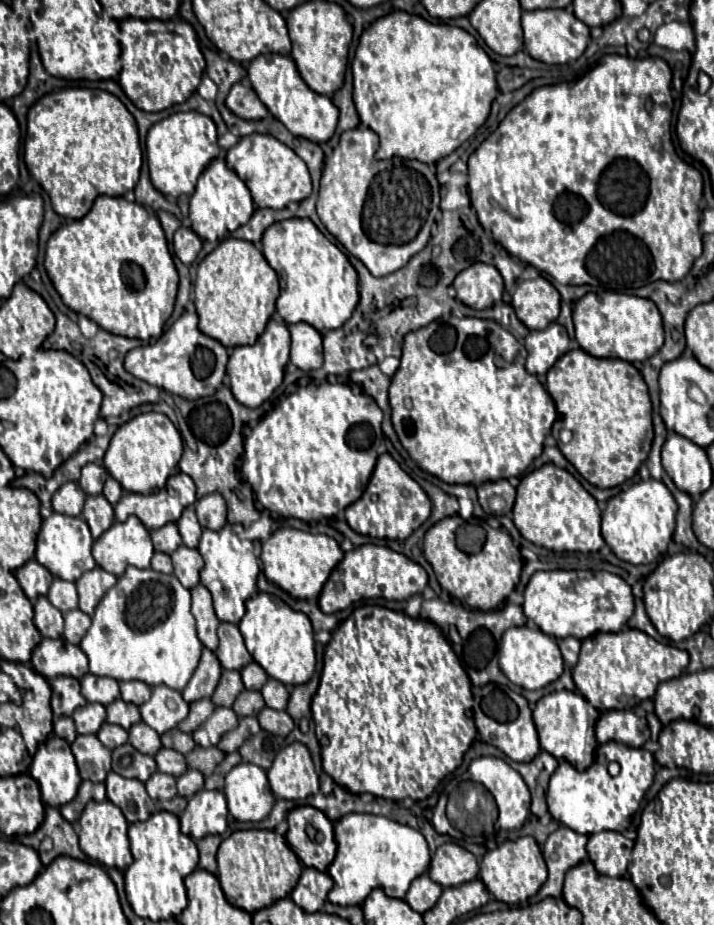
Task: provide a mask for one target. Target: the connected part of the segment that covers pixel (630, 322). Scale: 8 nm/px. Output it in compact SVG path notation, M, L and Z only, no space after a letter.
M587 293L573 309L575 339L579 347L601 359L623 359L629 363L653 357L663 345L663 321L653 301L625 293Z

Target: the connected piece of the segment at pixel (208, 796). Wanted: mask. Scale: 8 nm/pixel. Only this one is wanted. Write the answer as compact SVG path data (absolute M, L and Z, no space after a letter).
M207 789L195 793L179 817L181 831L193 839L225 833L227 819L229 809L225 795L221 791L207 791Z

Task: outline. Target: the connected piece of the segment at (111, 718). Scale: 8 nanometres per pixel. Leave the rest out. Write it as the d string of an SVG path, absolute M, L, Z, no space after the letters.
M123 699L113 701L111 705L107 705L107 723L119 725L123 729L129 729L131 725L139 723L141 715L139 715L139 707L125 703Z

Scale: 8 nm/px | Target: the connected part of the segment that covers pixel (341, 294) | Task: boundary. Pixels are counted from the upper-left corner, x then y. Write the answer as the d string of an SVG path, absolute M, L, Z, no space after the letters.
M287 219L273 223L263 235L263 255L279 275L281 295L277 299L277 313L287 325L309 323L317 331L339 329L355 311L359 303L357 271L351 267L347 255L333 245L311 219Z

